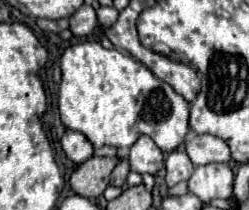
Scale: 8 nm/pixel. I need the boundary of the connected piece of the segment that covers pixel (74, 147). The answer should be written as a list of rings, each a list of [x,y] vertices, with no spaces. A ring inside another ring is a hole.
[[[72,130],[64,132],[62,150],[74,164],[82,164],[84,160],[92,156],[92,144],[86,140],[86,136],[80,132],[72,132]]]

